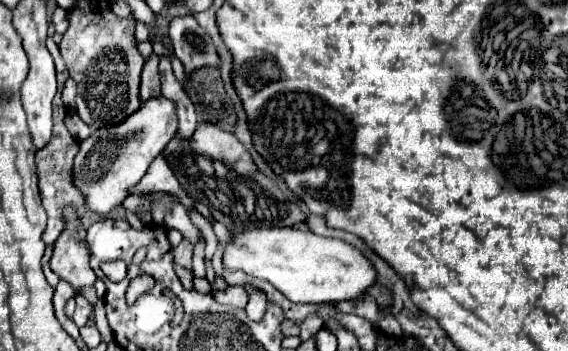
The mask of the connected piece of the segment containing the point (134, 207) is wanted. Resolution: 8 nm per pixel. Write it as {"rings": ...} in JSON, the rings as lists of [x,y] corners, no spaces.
{"rings":[[[152,193],[152,195],[144,195],[144,197],[138,197],[138,195],[130,195],[122,201],[122,207],[124,209],[130,209],[130,211],[144,211],[144,213],[150,213],[152,215],[152,221],[158,223],[158,225],[164,225],[164,211],[170,209],[172,201],[166,193]]]}

